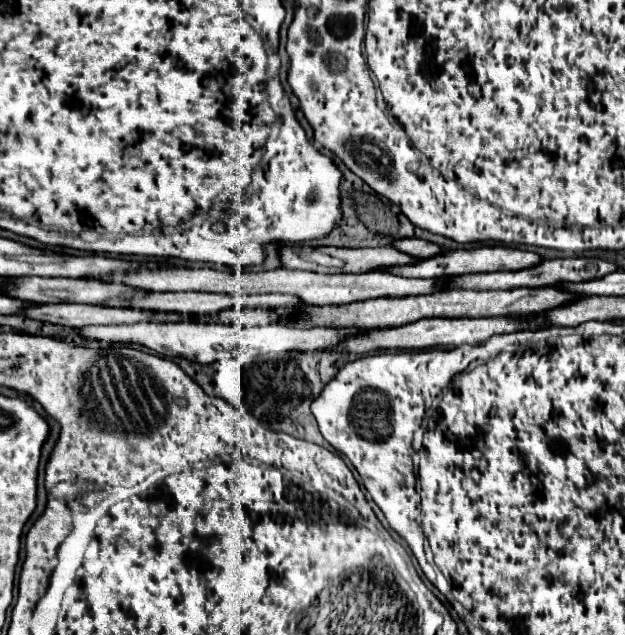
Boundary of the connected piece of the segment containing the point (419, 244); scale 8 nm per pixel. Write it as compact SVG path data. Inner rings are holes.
M398 238L390 246L400 252L406 252L410 256L416 256L416 258L428 258L428 256L434 256L436 252L440 252L438 244L432 244L432 242L420 240L420 238Z

